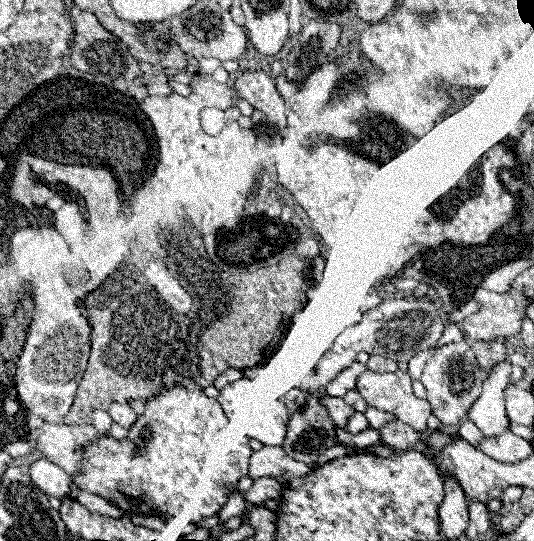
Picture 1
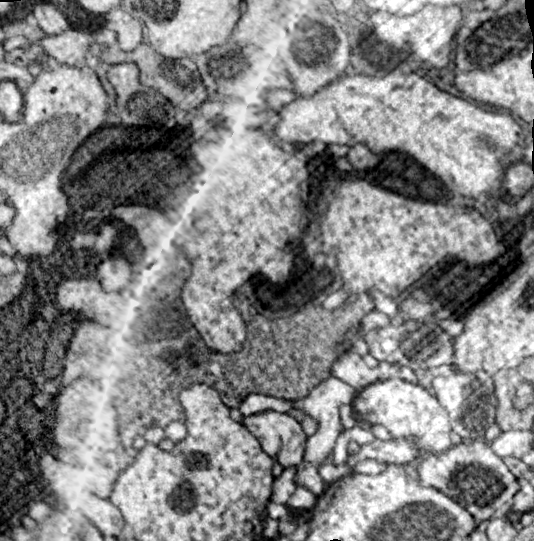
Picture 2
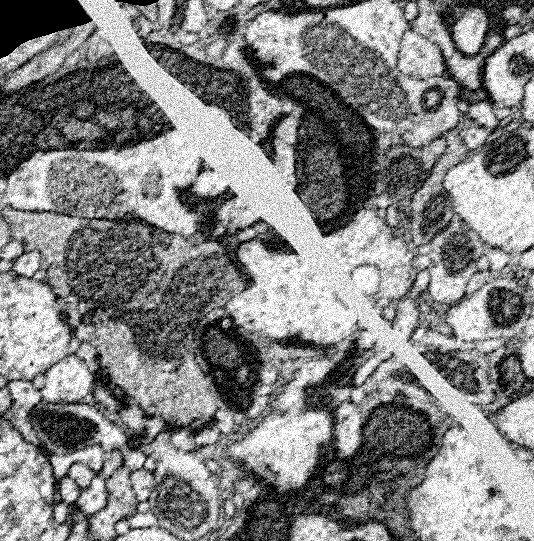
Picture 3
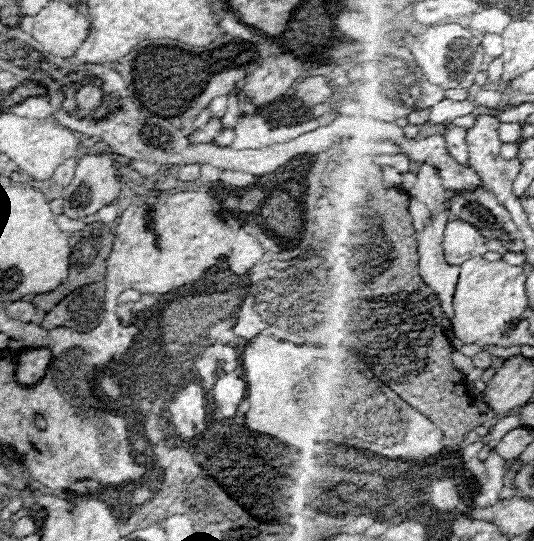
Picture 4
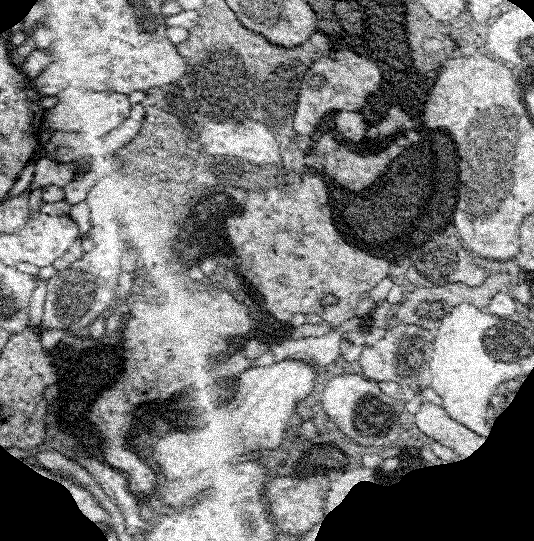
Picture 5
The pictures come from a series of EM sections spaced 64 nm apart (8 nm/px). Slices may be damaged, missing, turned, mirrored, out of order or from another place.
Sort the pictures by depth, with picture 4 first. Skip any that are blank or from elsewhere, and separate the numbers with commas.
4, 3, 1, 5, 2

